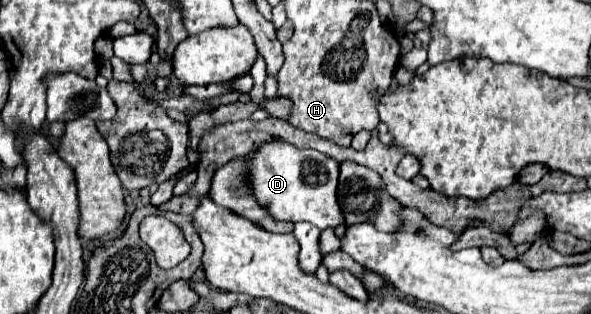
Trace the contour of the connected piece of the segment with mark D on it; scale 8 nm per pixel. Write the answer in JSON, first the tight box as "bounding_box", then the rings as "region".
{"bounding_box":[250,140,346,230],"region":[[[272,140],[250,154],[250,172],[250,188],[254,190],[254,196],[270,210],[274,218],[288,222],[310,222],[320,230],[346,226],[336,198],[340,174],[340,164],[336,160],[326,158],[316,150],[298,150],[288,142]]]}

